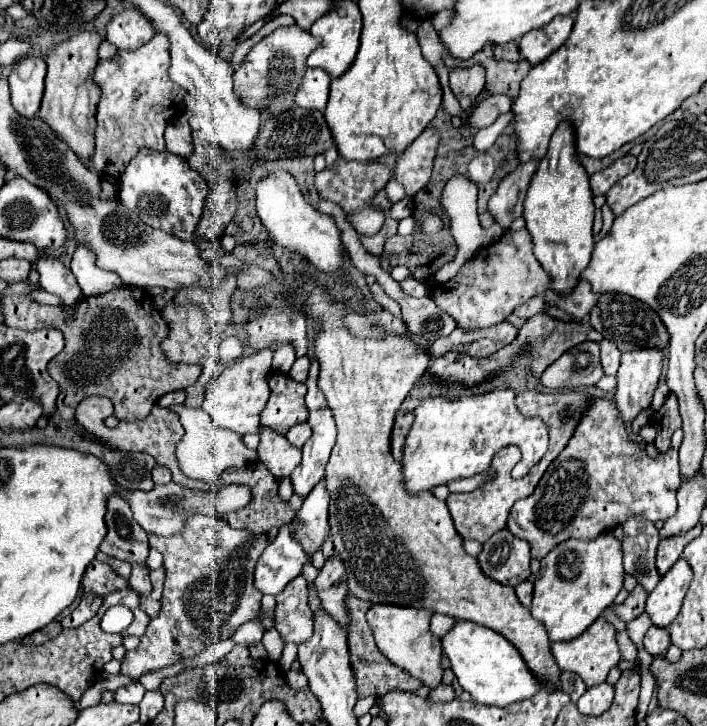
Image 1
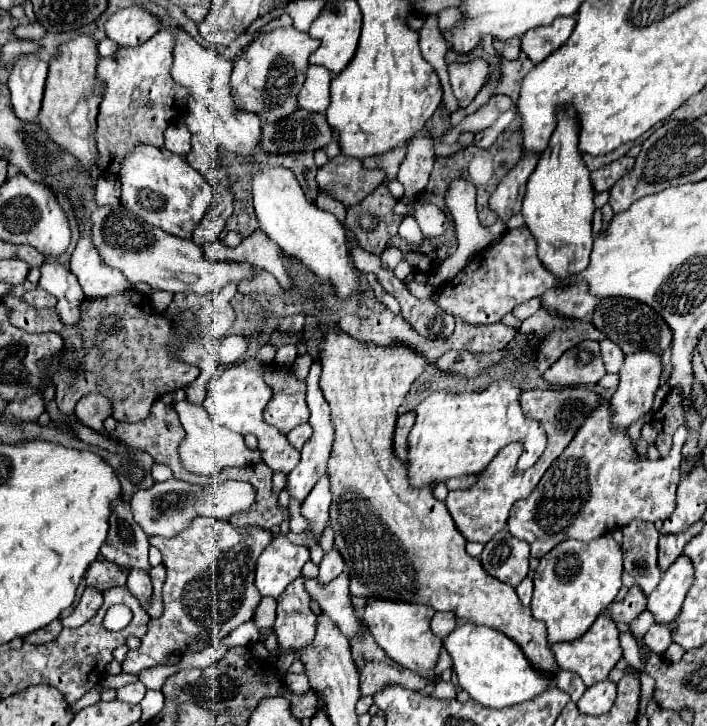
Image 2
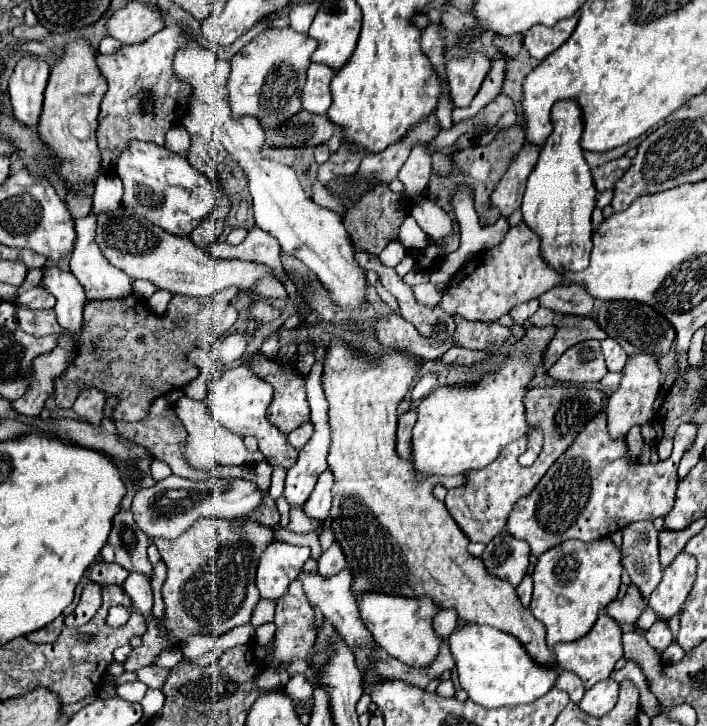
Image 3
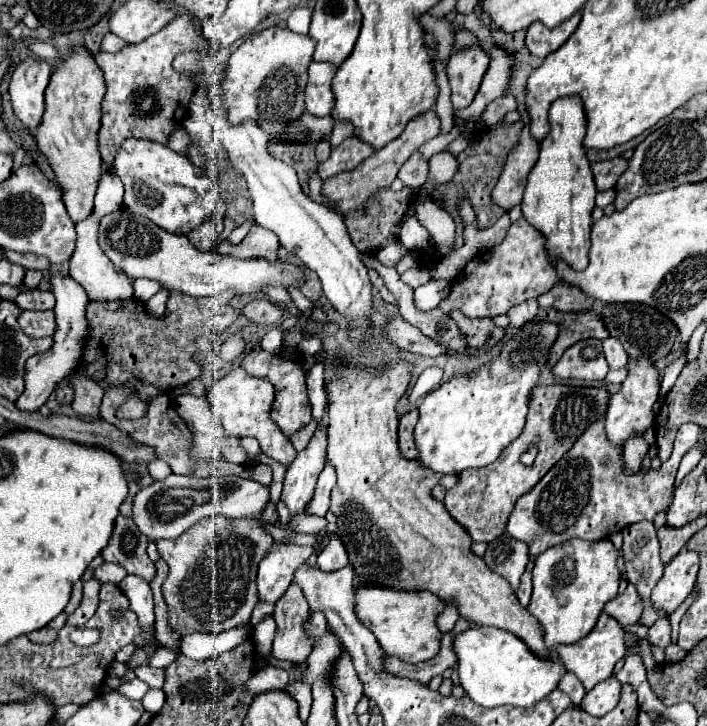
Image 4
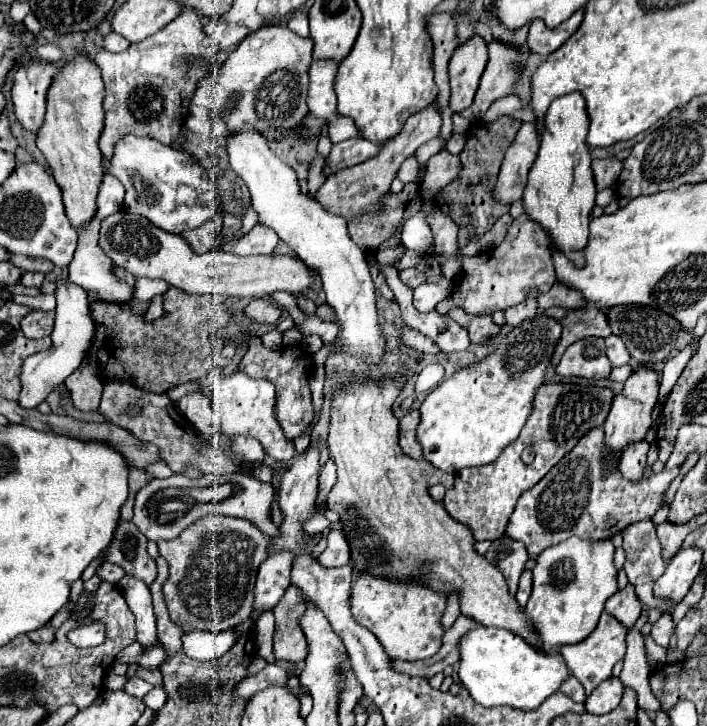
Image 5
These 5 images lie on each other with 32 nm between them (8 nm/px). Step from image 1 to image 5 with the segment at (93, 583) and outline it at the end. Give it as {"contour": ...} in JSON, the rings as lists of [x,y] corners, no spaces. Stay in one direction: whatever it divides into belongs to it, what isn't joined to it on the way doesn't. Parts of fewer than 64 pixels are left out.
{"contour":[[[104,562],[100,568],[98,568],[98,576],[104,580],[104,582],[110,582],[110,584],[116,584],[120,578],[124,578],[124,570],[112,562]]]}

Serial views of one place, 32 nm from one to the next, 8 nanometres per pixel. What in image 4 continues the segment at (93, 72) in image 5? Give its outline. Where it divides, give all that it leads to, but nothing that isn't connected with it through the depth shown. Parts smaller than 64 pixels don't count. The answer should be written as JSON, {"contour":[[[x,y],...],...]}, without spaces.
{"contour":[[[74,48],[70,58],[60,62],[46,88],[46,112],[36,142],[50,162],[58,184],[64,190],[64,204],[74,224],[86,220],[94,210],[94,196],[102,176],[102,158],[98,150],[98,130],[102,124],[102,98],[106,84],[102,72],[86,48]]]}

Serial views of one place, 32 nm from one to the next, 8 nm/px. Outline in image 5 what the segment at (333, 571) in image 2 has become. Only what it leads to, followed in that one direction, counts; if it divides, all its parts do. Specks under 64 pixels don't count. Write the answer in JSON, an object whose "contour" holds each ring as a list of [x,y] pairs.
{"contour":[[[342,528],[330,530],[328,532],[328,546],[318,556],[320,564],[324,564],[324,566],[344,566],[344,564],[348,564],[348,556],[350,556],[350,546],[348,546],[348,538],[346,538],[344,530]]]}

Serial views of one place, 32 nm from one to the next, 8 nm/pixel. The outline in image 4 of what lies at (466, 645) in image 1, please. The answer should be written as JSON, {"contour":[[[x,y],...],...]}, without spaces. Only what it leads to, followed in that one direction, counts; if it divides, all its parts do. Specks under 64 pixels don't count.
{"contour":[[[472,626],[454,640],[454,648],[458,654],[458,676],[460,684],[466,690],[466,694],[480,706],[484,708],[496,708],[492,706],[492,700],[504,700],[508,706],[520,706],[520,708],[532,708],[540,700],[544,700],[552,690],[558,688],[558,682],[564,678],[566,668],[562,660],[556,658],[542,658],[534,654],[520,638],[516,638],[512,632],[500,630],[500,628],[490,628],[490,626]]]}

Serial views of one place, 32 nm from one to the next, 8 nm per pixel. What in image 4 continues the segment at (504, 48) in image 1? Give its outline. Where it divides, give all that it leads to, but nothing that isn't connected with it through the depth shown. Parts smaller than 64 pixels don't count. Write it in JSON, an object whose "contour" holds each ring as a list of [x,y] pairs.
{"contour":[[[492,28],[492,38],[494,38],[494,44],[506,48],[508,52],[518,52],[520,48],[524,48],[526,30],[520,30],[520,32],[514,32],[514,34],[508,34],[508,32],[502,32],[500,28]]]}

